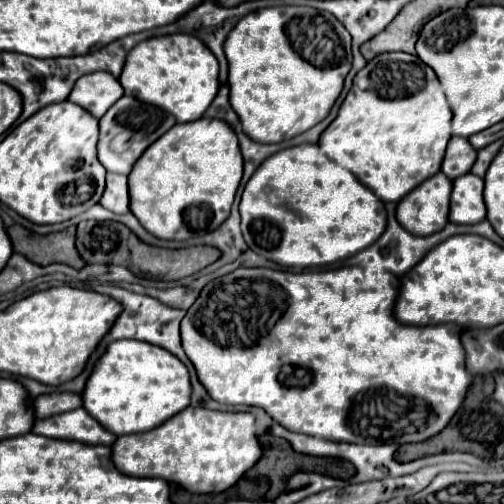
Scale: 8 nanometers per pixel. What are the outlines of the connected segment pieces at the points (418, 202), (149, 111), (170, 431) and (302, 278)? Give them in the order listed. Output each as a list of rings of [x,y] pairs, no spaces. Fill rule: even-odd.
[[[442,173],[420,183],[398,203],[396,217],[400,225],[414,235],[432,235],[444,229],[450,211],[450,191],[452,181]]]
[[[122,97],[118,99],[108,111],[106,115],[100,119],[100,139],[98,139],[98,159],[100,163],[106,167],[106,171],[110,173],[124,173],[128,175],[134,167],[134,163],[138,161],[138,157],[158,139],[162,137],[172,125],[176,125],[174,115],[170,115],[168,111],[150,105],[150,103],[142,103],[138,99],[132,97]],[[118,139],[118,143],[114,145],[112,141]]]
[[[186,407],[172,419],[152,431],[122,435],[112,445],[112,461],[116,469],[130,477],[160,477],[182,485],[190,493],[222,493],[230,489],[250,467],[262,457],[262,445],[256,435],[256,419],[252,413],[222,413],[204,407]]]
[[[240,267],[220,279],[210,281],[196,303],[188,309],[182,331],[182,345],[188,359],[194,363],[200,383],[208,389],[210,397],[226,403],[226,405],[250,405],[262,407],[274,421],[284,425],[294,433],[316,435],[332,441],[344,443],[364,443],[364,445],[384,445],[384,443],[422,443],[434,435],[438,435],[452,419],[452,415],[460,409],[468,387],[472,383],[472,375],[466,371],[466,351],[460,341],[458,325],[404,325],[394,317],[394,303],[400,289],[400,277],[388,271],[370,271],[366,273],[362,267],[342,267],[334,271],[306,271],[306,273],[290,273],[276,269],[246,269]]]

